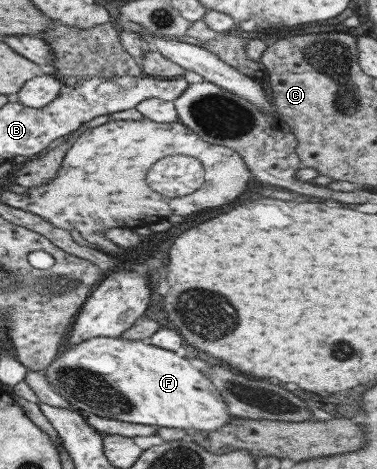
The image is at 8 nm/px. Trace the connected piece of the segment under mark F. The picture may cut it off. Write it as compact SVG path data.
M92 337L59 353L40 373L74 409L105 419L186 431L219 430L231 419L212 381L175 352L143 340Z

